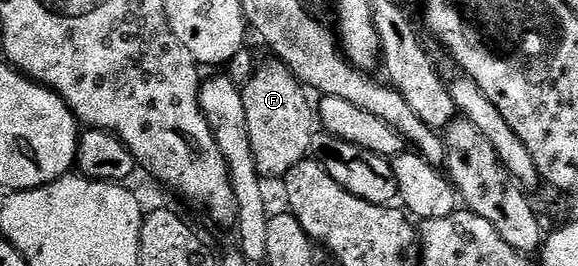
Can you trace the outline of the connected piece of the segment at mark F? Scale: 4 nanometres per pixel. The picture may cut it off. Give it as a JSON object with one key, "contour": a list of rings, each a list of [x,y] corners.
{"contour":[[[276,59],[256,66],[248,81],[240,86],[251,151],[262,178],[284,178],[287,171],[310,156],[309,148],[315,132],[315,109],[305,96],[306,90],[293,72]]]}

